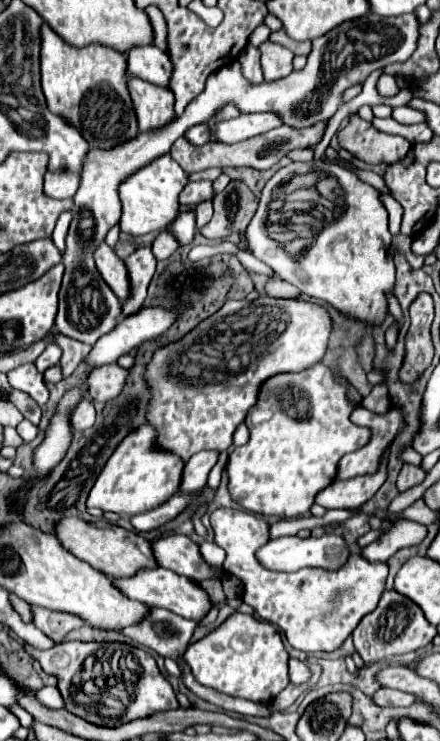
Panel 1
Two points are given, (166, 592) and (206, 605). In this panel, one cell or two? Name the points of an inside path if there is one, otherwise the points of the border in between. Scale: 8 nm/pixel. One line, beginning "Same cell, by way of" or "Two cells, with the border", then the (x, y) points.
Same cell, by way of (182, 601)

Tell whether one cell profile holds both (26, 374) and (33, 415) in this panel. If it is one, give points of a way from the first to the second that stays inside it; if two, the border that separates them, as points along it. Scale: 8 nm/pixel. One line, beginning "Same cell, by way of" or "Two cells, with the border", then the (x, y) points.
Two cells, with the border (9, 387), (15, 388), (16, 390), (21, 390), (22, 392), (29, 394), (41, 407)

